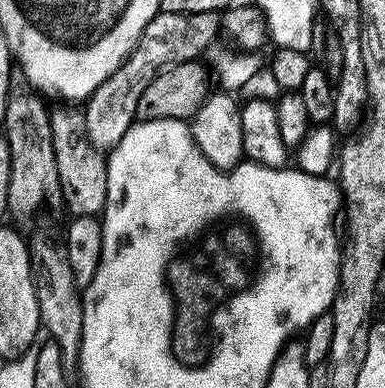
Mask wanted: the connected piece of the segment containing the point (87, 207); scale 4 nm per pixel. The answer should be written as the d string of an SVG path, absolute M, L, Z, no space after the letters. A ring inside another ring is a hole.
M65 107L61 113L51 116L51 138L53 155L57 159L58 192L63 193L71 217L95 219L107 206L107 162L104 156L87 142L83 127L83 113L73 113L72 108Z

